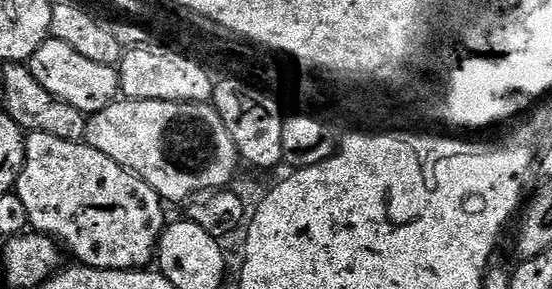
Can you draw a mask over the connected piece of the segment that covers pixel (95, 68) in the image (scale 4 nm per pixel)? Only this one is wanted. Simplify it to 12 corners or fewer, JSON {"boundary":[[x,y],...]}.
{"boundary":[[48,37],[33,79],[88,115],[120,96],[116,66]]}

